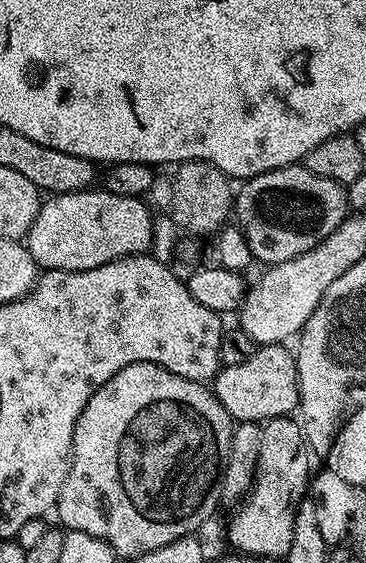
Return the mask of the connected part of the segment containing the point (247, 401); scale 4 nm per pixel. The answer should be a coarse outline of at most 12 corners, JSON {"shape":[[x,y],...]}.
{"shape":[[260,345],[211,387],[234,422],[298,411],[297,358]]}

